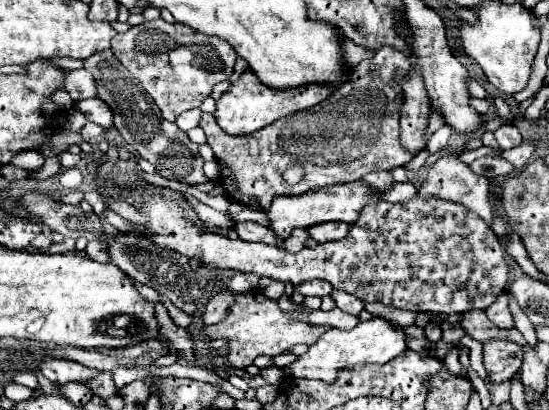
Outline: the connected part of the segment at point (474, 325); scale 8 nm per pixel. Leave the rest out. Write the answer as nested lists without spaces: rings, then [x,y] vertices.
[[[469,311],[463,315],[461,327],[467,331],[467,335],[471,335],[477,341],[489,341],[489,339],[505,339],[505,341],[515,341],[519,345],[525,345],[525,337],[513,327],[513,329],[499,329],[497,325],[493,325],[485,311]]]

